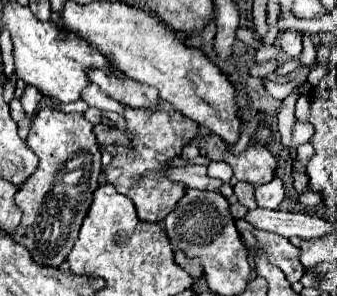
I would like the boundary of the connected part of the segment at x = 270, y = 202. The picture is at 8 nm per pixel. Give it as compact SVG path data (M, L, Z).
M275 177L271 183L255 187L255 197L257 197L257 205L259 207L263 207L263 209L277 209L279 203L283 201L281 179Z

